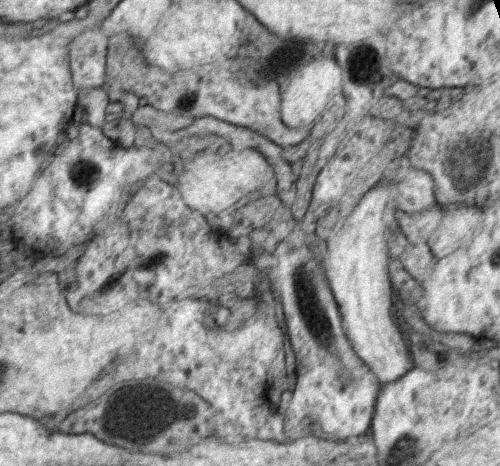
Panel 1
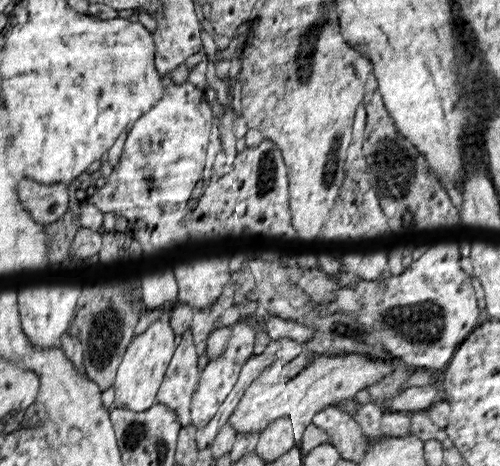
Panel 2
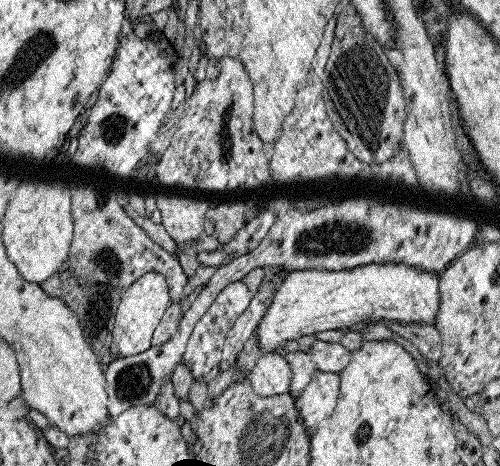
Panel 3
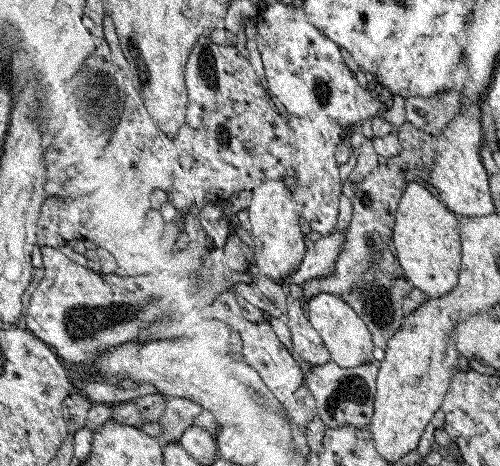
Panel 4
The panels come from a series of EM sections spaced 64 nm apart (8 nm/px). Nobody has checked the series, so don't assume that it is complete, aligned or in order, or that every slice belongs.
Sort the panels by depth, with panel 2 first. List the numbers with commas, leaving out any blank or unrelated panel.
2, 4, 1, 3

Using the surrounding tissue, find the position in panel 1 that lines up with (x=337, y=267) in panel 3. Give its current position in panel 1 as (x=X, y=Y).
(x=330, y=296)

